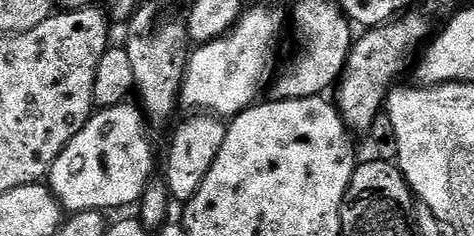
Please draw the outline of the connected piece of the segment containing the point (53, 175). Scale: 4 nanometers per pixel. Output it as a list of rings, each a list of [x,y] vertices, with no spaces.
[[[135,103],[99,109],[86,127],[58,154],[46,183],[65,213],[102,212],[108,208],[135,205],[149,184],[156,168],[156,152],[148,137],[149,121]]]

